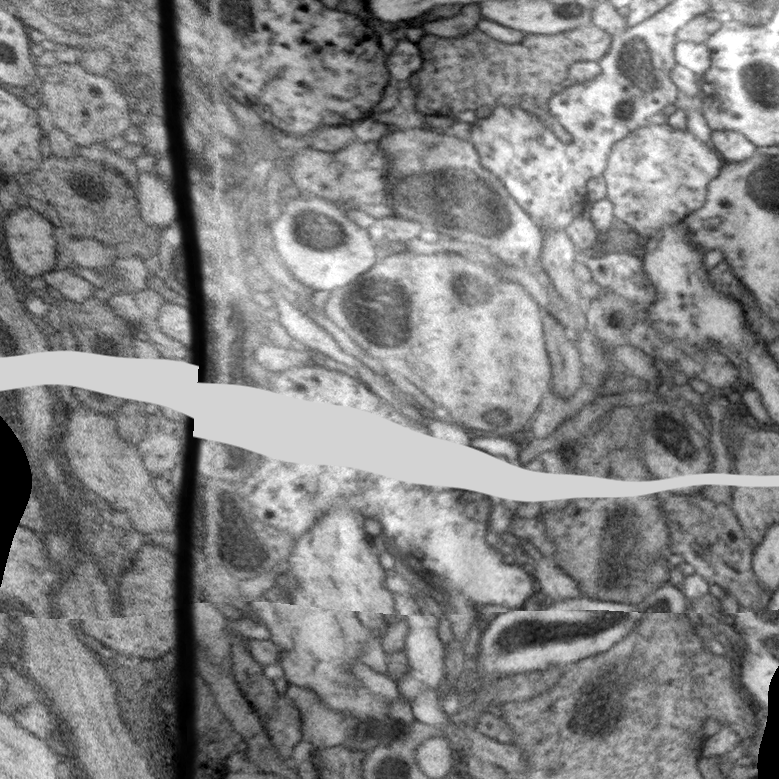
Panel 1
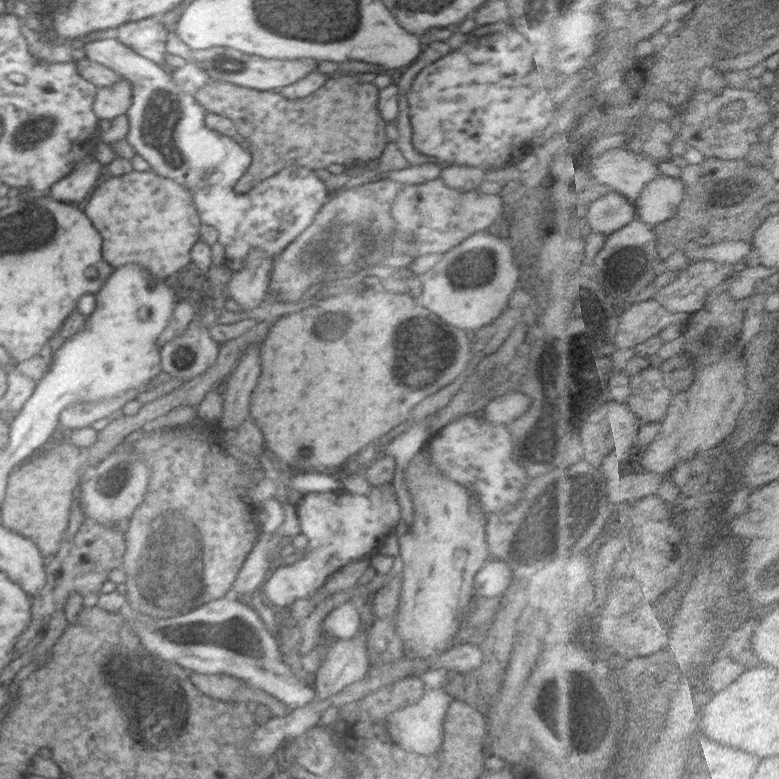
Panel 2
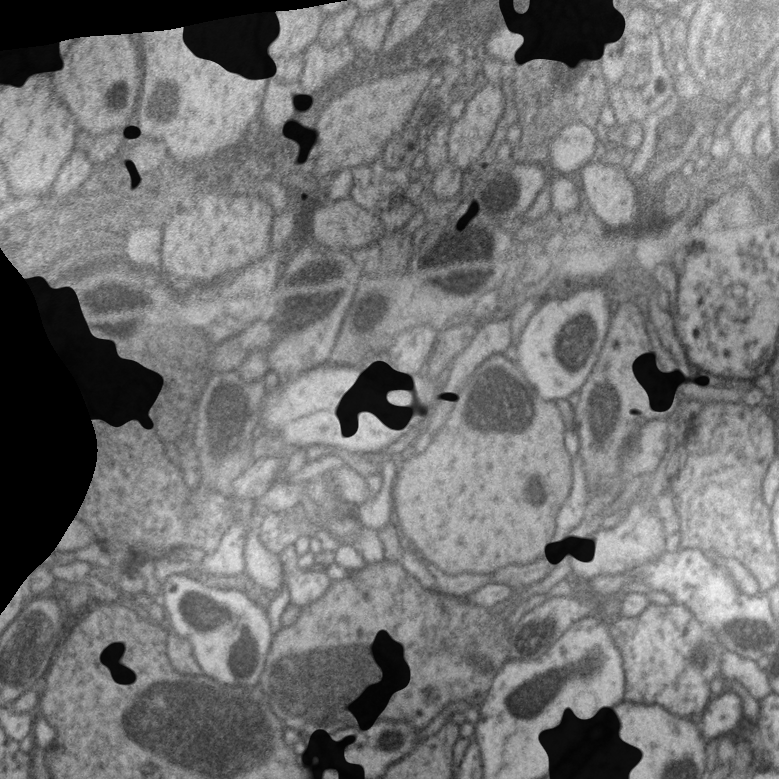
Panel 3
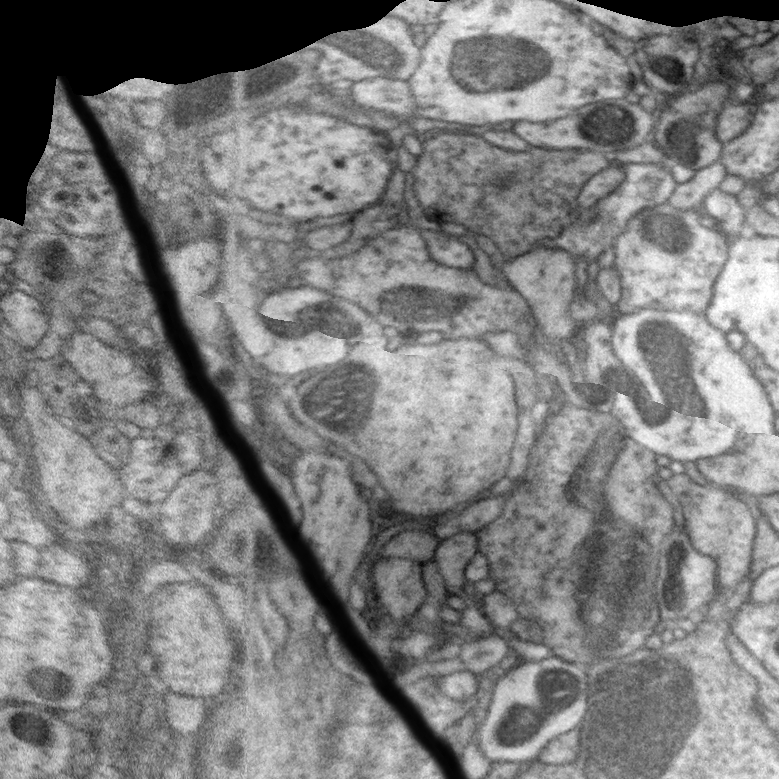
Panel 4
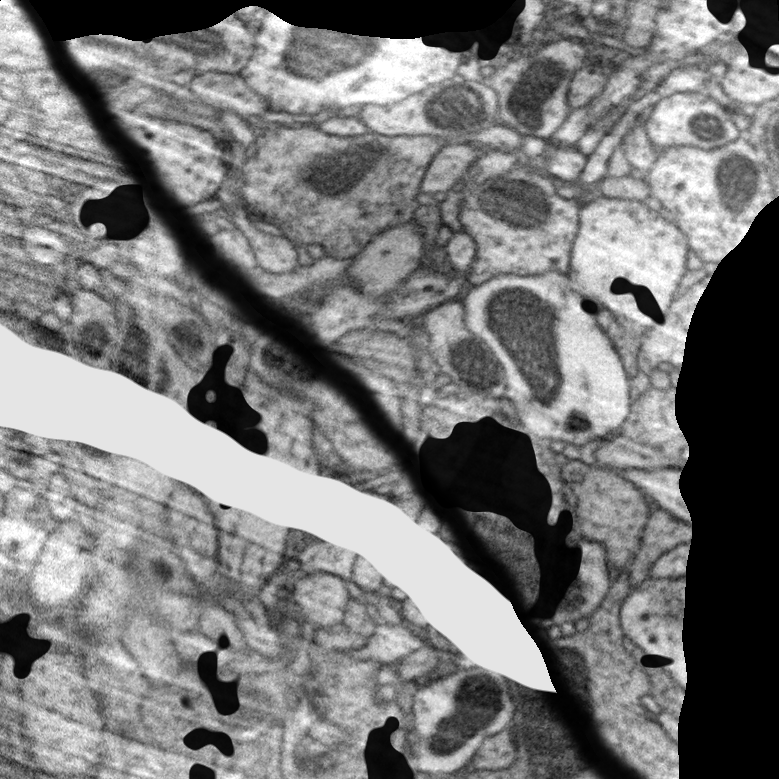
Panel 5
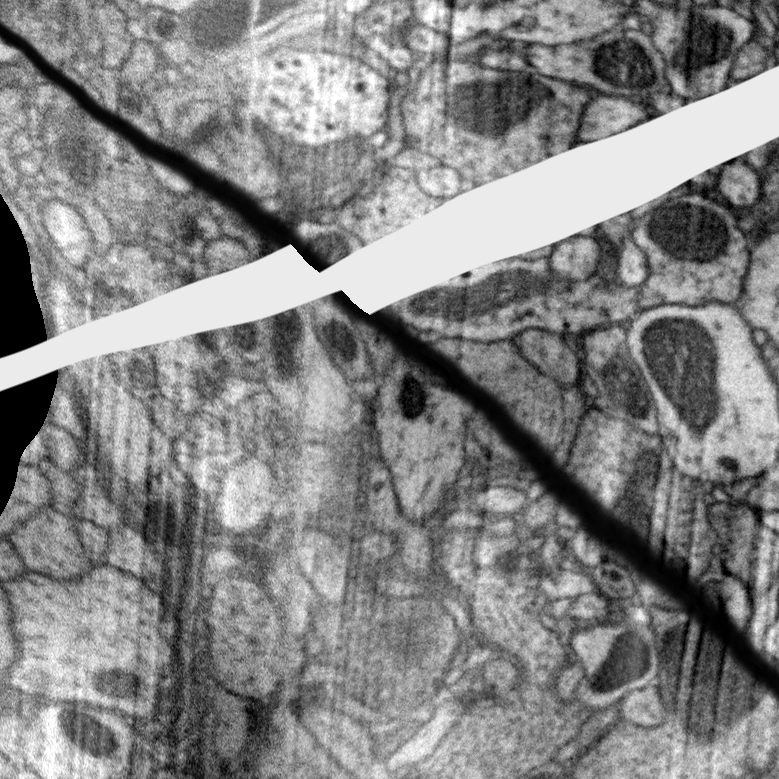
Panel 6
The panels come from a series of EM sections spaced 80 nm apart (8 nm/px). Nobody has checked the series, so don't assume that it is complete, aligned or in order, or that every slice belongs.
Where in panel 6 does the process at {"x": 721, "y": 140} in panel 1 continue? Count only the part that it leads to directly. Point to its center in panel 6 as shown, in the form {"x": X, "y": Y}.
{"x": 740, "y": 186}

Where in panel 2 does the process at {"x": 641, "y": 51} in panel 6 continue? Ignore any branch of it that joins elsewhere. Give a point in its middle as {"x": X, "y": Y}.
{"x": 220, "y": 63}

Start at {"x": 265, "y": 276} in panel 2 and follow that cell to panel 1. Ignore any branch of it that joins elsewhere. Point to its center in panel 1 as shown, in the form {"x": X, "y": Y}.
{"x": 557, "y": 255}

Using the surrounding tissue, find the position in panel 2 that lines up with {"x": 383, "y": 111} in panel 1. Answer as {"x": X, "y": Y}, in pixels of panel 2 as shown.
{"x": 407, "y": 156}

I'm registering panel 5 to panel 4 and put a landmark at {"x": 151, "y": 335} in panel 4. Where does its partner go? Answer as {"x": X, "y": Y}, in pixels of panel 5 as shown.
{"x": 53, "y": 319}

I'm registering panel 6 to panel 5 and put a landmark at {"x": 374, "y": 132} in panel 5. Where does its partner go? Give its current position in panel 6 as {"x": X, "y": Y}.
{"x": 534, "y": 71}

